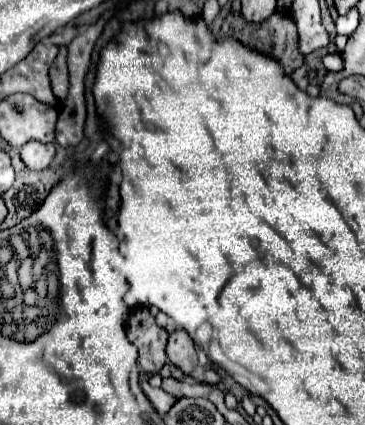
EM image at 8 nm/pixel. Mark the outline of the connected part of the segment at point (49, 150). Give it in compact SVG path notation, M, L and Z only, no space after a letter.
M31 140L31 142L23 144L23 148L21 148L21 160L31 170L47 168L51 164L53 156L55 156L55 146L53 144L43 144L43 142Z

